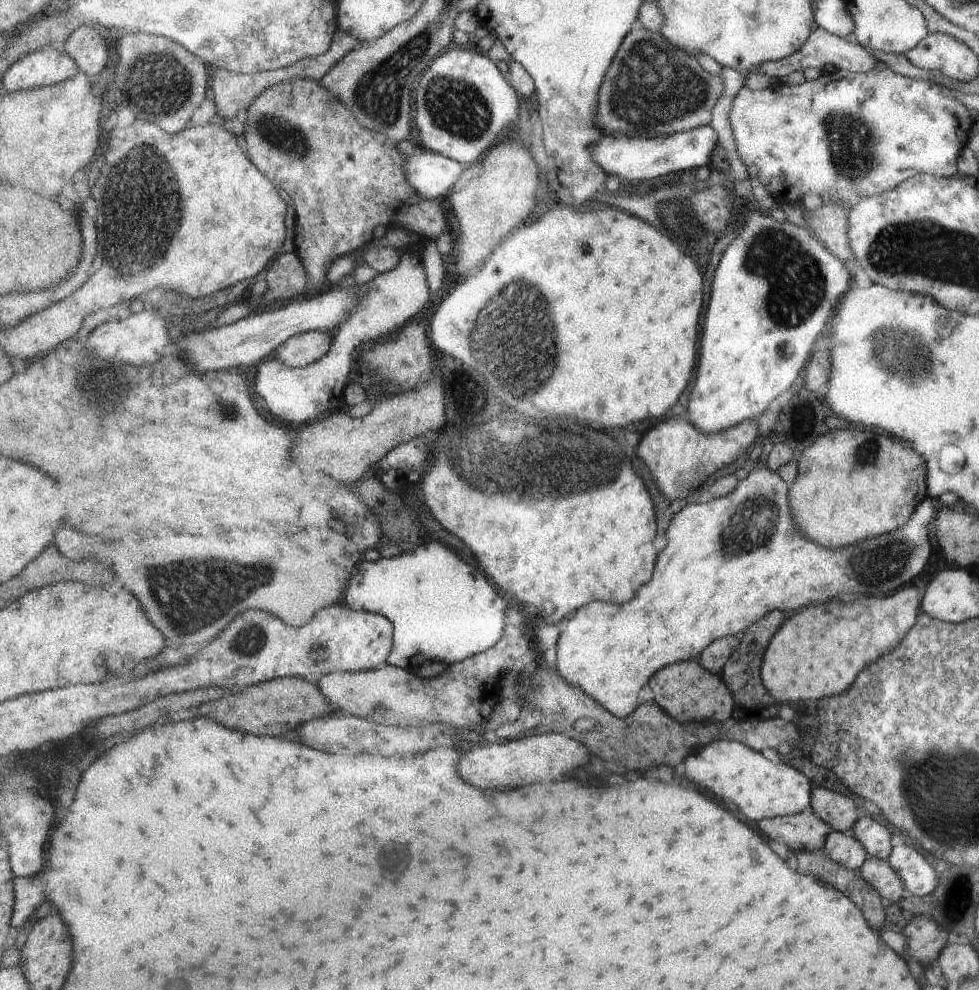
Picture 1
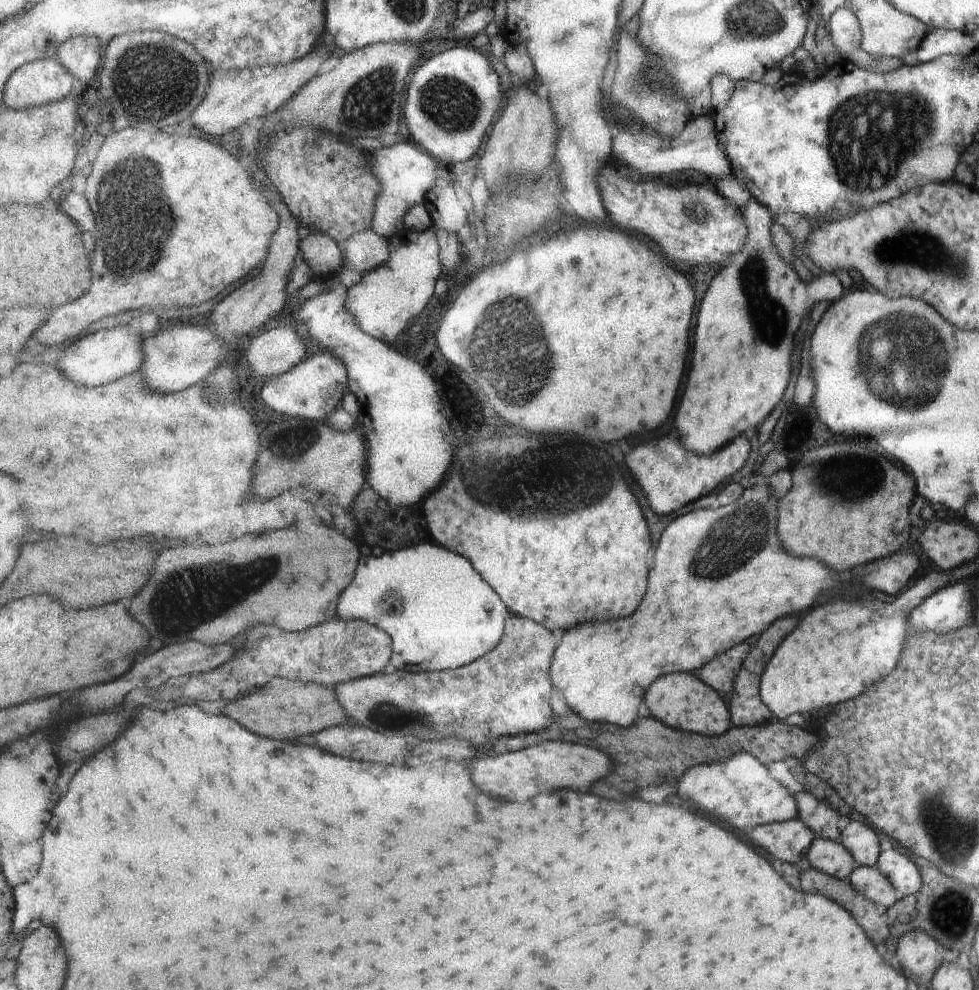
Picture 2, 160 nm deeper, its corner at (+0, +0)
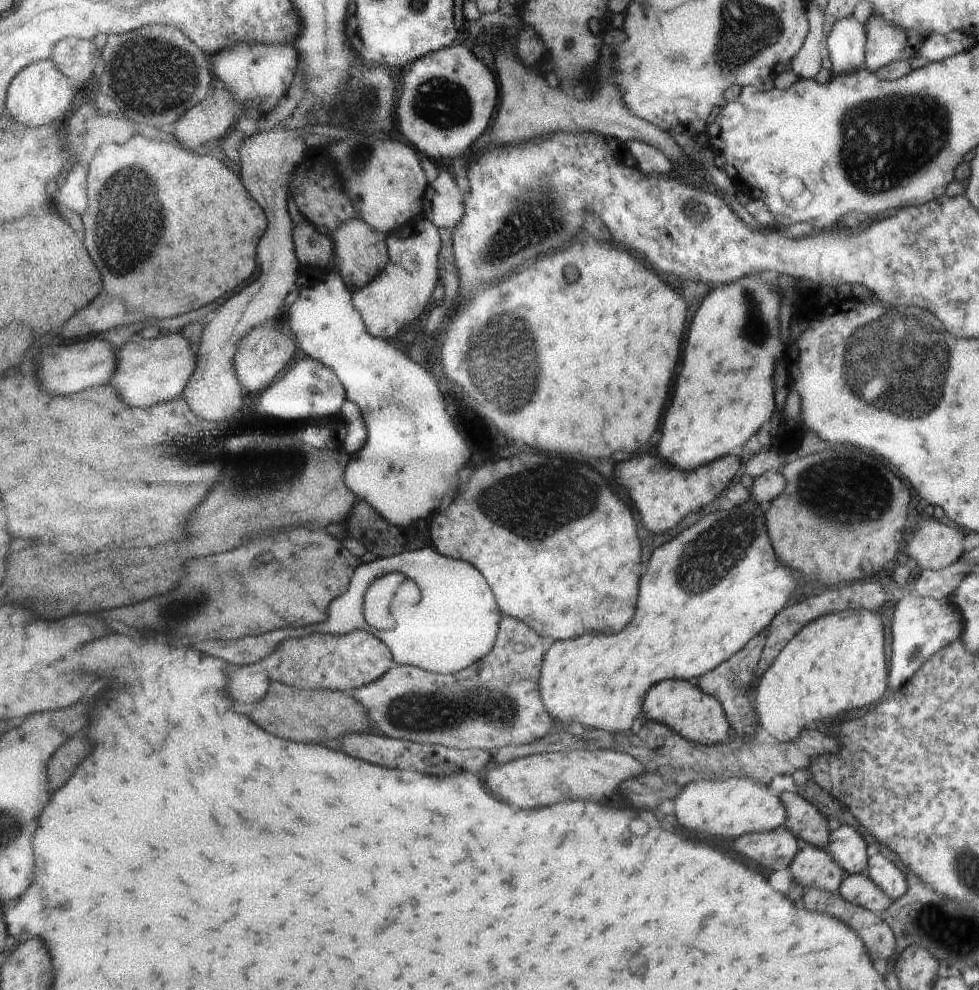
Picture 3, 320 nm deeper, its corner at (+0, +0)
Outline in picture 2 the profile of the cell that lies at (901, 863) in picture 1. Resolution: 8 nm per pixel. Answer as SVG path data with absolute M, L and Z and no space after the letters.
M892 848L880 852L874 865L879 874L895 888L898 897L907 897L921 890L921 876L917 866Z

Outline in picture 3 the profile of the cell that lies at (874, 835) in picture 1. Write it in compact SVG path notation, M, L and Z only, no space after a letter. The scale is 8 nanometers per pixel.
M843 824L829 831L829 842L824 850L846 874L860 874L867 868L866 844L851 826Z

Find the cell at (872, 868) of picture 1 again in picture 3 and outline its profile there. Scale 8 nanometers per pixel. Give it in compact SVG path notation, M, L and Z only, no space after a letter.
M846 873L837 893L847 902L853 902L872 913L885 911L891 902L885 892L881 892L881 888L877 888L863 873Z

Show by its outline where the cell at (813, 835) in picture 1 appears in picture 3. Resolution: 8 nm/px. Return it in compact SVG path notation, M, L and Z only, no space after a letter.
M784 827L759 833L748 833L733 840L733 852L765 870L789 867L799 846L797 838Z

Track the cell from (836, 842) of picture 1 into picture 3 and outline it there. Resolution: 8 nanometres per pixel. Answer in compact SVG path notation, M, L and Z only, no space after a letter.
M803 840L799 841L798 850L788 868L791 882L802 889L819 888L836 893L845 876L827 850L805 844Z

